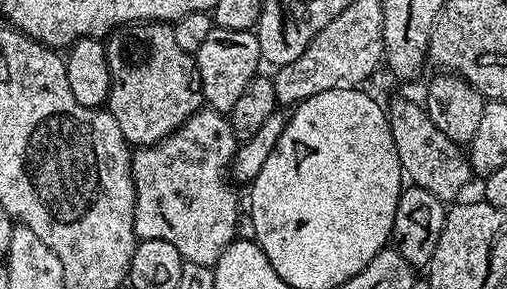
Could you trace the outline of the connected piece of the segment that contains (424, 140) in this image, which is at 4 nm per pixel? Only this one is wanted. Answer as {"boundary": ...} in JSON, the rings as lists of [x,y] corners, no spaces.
{"boundary":[[[394,98],[390,106],[388,102],[388,117],[392,128],[392,140],[396,140],[396,152],[400,156],[403,175],[413,185],[441,198],[443,203],[453,203],[459,197],[457,194],[469,184],[470,178],[472,179],[470,159],[464,153],[463,147],[457,142],[448,140],[448,136],[444,136],[444,132],[440,132],[440,128],[432,124],[421,101]]]}

